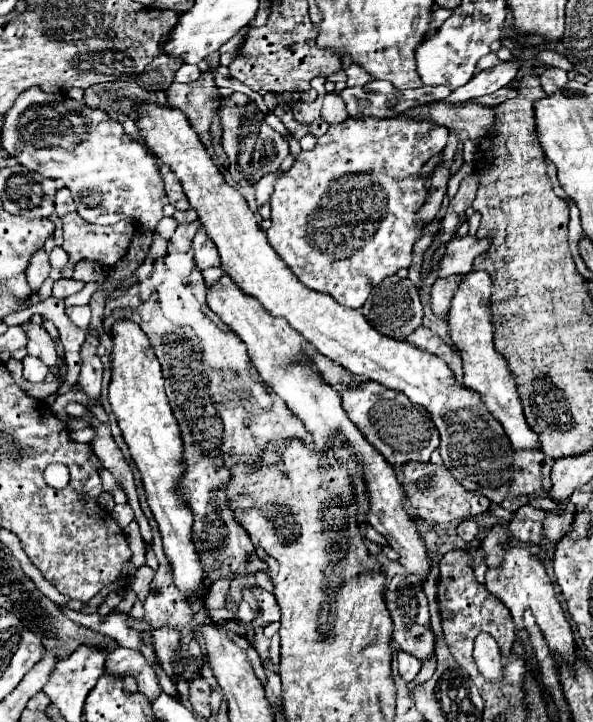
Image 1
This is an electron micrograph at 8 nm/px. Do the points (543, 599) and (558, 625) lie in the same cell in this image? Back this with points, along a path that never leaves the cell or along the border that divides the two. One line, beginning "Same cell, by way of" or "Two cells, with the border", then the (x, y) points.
Same cell, by way of (550, 621)

